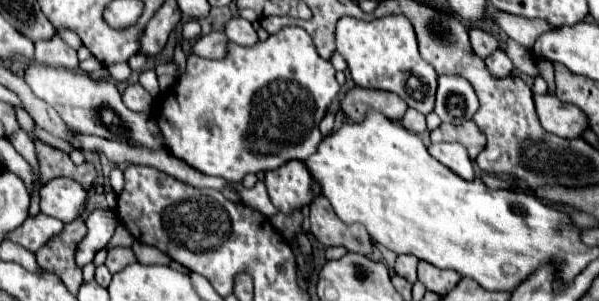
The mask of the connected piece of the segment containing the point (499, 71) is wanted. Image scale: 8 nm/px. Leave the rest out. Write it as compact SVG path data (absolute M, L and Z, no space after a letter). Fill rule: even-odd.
M501 48L495 50L491 56L487 56L485 64L487 64L487 70L491 72L491 76L495 76L495 78L505 78L513 70L511 60L507 58L507 54Z

